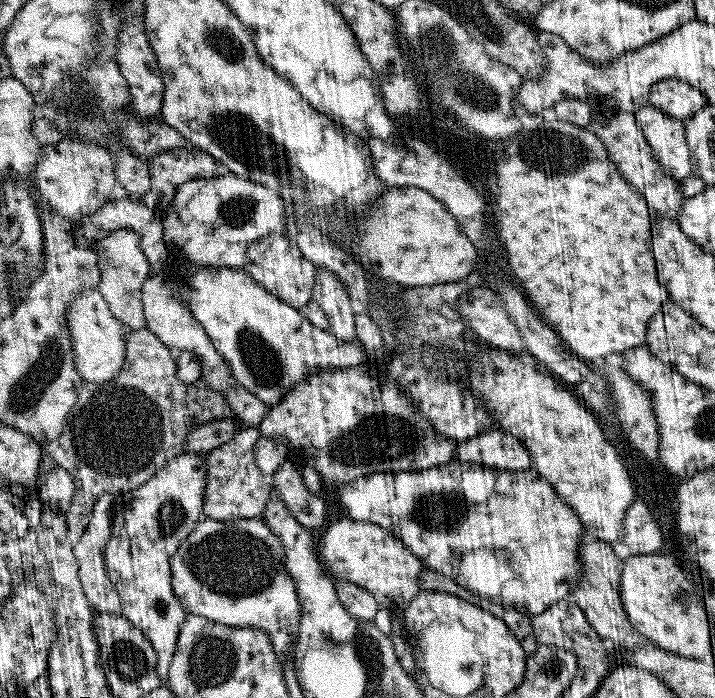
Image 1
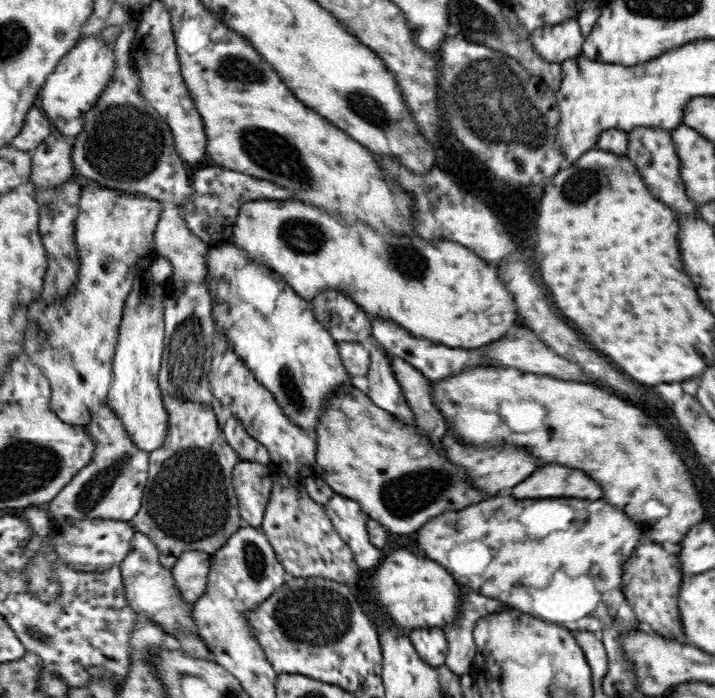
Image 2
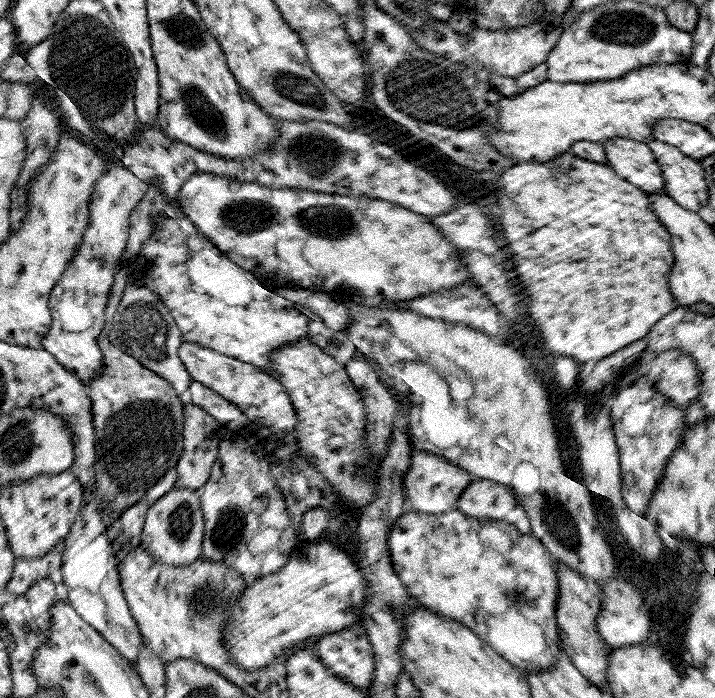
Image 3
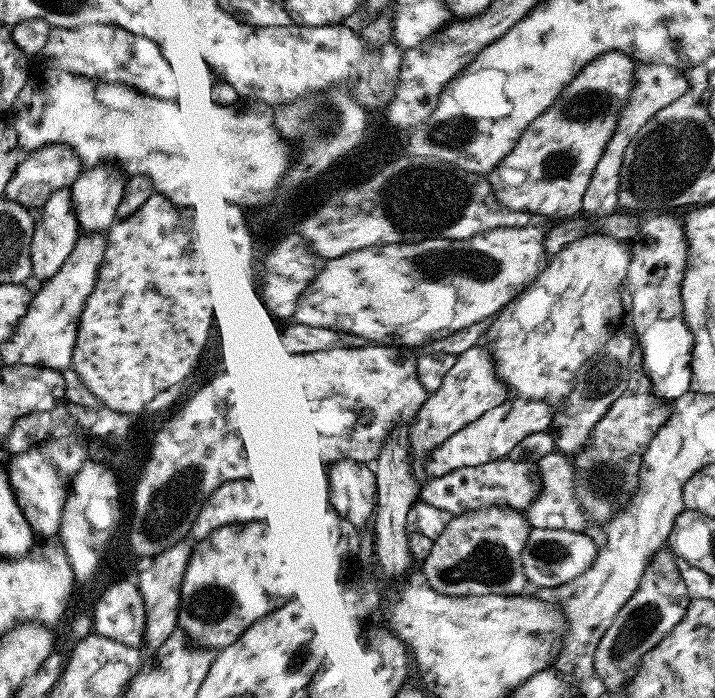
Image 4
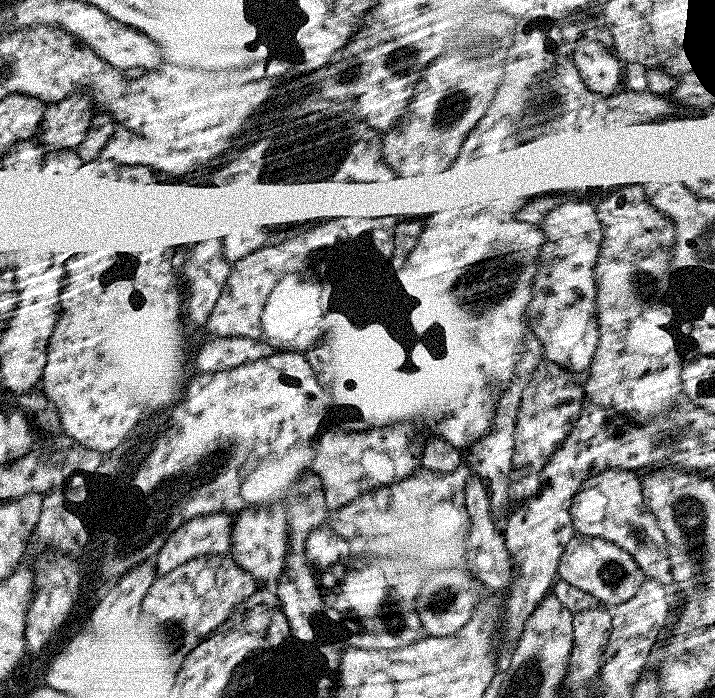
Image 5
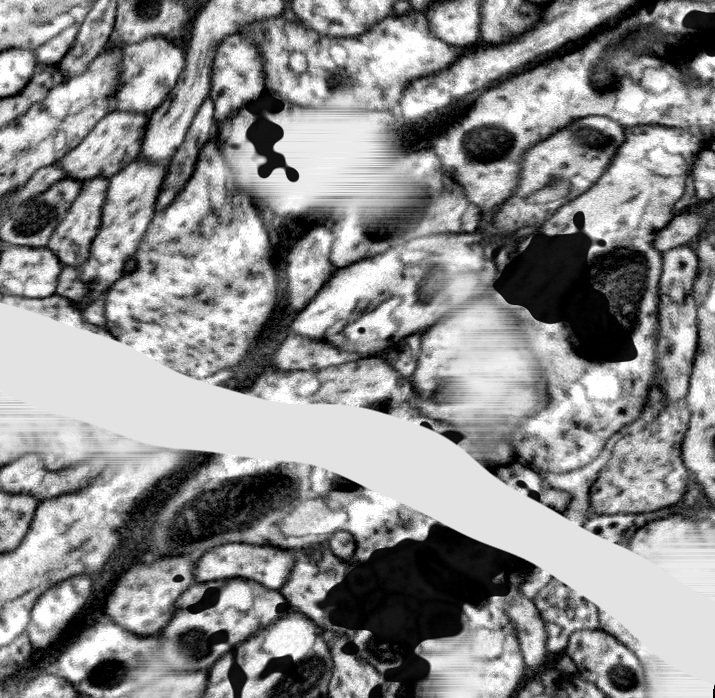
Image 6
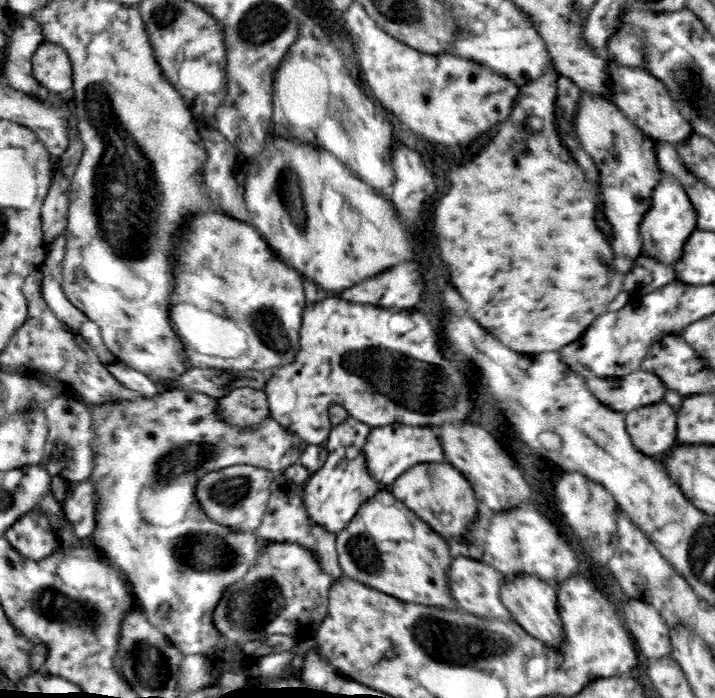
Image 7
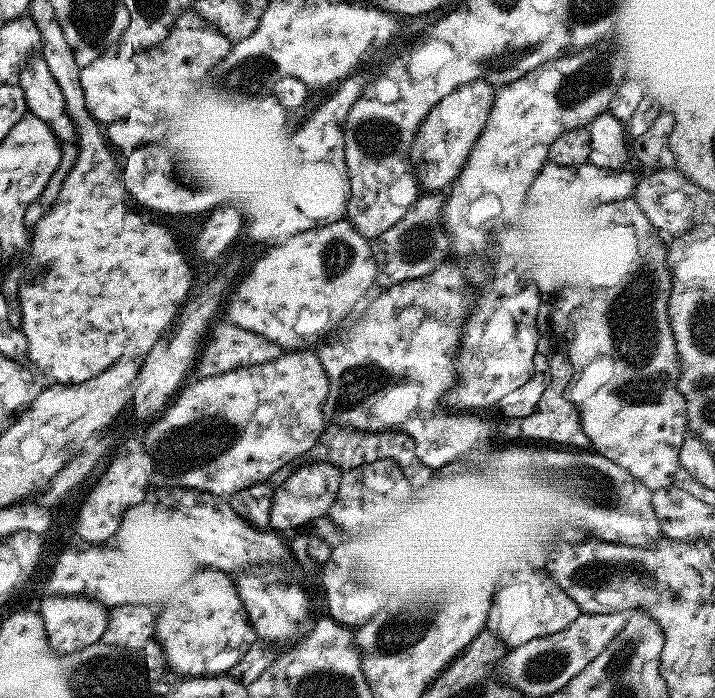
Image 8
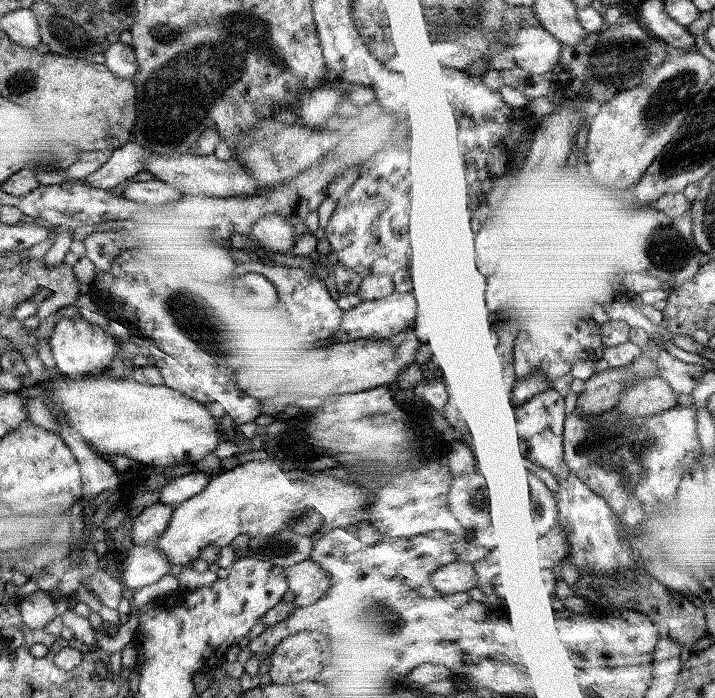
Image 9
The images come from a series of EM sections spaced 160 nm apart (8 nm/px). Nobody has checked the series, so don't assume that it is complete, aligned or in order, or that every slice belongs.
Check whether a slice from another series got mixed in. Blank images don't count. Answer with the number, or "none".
9

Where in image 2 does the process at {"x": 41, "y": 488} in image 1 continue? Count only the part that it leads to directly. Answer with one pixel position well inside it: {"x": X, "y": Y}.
{"x": 151, "y": 585}

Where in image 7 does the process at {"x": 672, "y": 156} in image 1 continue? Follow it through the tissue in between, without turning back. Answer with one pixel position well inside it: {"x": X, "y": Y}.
{"x": 672, "y": 219}

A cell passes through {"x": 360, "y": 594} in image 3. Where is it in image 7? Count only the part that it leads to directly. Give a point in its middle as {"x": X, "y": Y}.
{"x": 157, "y": 449}

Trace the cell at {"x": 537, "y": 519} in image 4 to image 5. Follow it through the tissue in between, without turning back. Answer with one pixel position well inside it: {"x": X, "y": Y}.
{"x": 484, "y": 552}

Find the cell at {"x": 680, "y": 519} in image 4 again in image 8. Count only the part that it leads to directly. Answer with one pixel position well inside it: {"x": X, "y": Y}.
{"x": 687, "y": 588}

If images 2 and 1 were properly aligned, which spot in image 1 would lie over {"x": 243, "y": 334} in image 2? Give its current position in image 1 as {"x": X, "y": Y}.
{"x": 190, "y": 299}

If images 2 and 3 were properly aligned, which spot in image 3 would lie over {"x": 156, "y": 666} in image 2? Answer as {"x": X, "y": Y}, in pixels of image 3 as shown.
{"x": 78, "y": 652}

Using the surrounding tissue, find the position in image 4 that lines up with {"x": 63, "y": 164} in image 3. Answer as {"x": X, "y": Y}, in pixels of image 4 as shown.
{"x": 703, "y": 229}

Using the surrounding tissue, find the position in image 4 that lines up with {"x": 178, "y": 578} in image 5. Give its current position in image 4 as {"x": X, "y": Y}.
{"x": 234, "y": 537}

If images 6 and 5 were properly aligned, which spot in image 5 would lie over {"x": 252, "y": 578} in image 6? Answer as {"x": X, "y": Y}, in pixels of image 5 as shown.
{"x": 218, "y": 552}

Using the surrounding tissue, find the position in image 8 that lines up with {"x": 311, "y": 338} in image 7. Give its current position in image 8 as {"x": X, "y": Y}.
{"x": 302, "y": 402}

